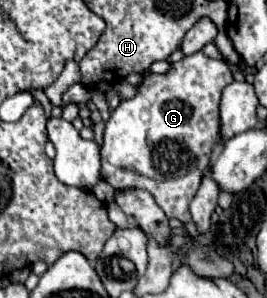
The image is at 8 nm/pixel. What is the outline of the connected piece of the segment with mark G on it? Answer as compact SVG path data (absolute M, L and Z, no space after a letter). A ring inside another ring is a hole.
M202 52L182 58L172 64L164 74L148 76L138 92L122 100L112 112L104 130L104 144L100 148L102 156L102 176L112 188L144 188L148 190L156 204L164 210L168 218L178 218L180 222L190 222L190 202L198 192L200 180L210 164L210 154L220 142L220 94L226 84L232 82L232 72L226 62L212 60Z

